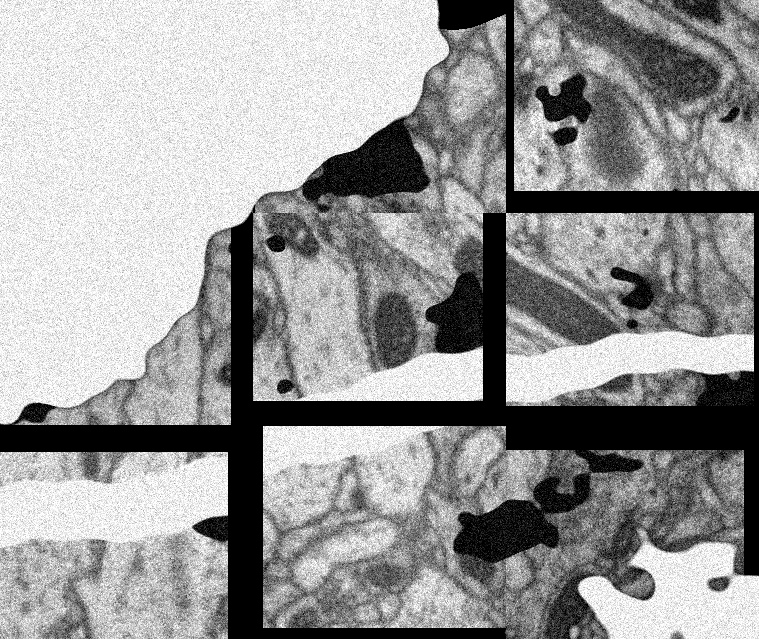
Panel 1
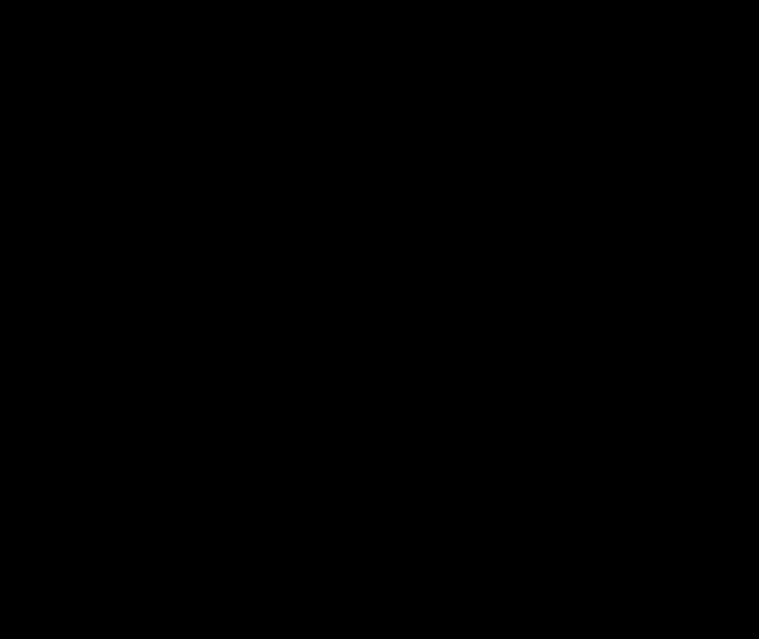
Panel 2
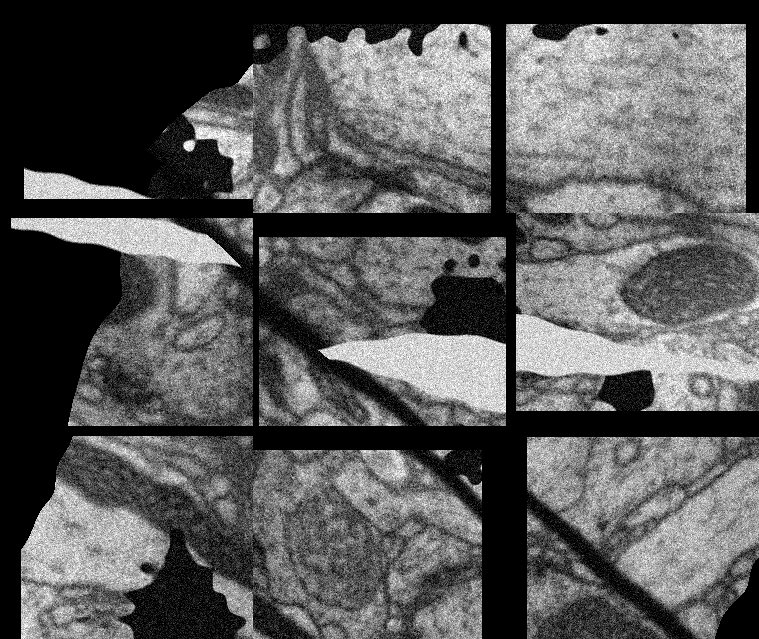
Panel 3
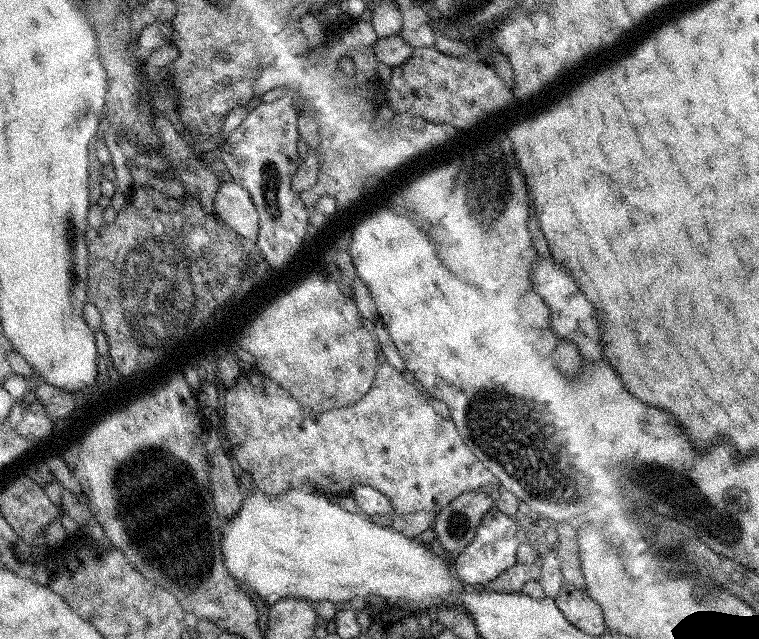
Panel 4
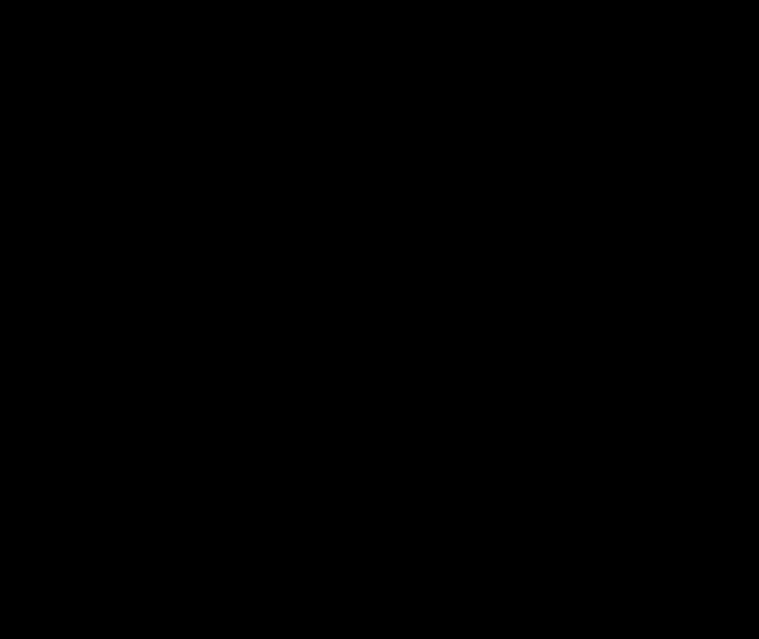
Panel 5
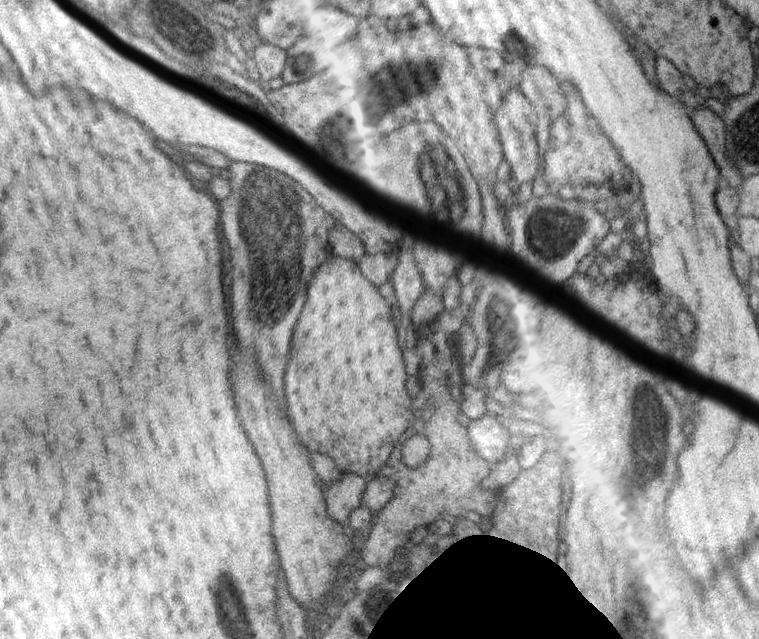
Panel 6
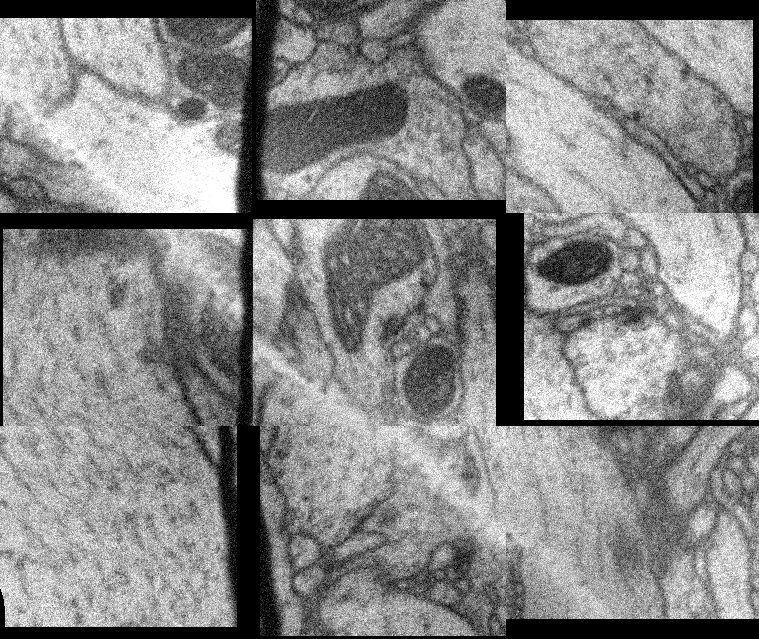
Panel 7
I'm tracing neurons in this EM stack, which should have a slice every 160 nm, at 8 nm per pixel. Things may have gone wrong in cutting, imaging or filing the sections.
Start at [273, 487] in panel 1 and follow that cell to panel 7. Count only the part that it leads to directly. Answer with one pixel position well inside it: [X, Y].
[326, 438]

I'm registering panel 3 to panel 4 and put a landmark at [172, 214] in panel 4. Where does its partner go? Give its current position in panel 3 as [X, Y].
[290, 492]

